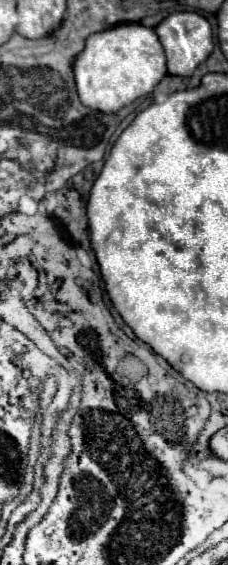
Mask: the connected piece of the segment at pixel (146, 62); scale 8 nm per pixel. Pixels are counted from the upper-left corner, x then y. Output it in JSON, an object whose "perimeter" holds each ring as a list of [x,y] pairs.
{"perimeter":[[[122,23],[90,35],[84,51],[74,61],[76,89],[82,105],[102,113],[116,113],[138,97],[150,93],[164,75],[166,55],[158,35],[154,29],[140,23]]]}

